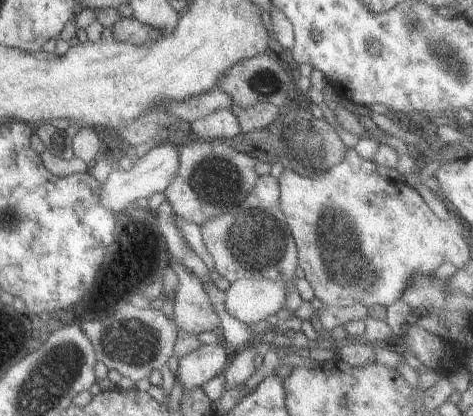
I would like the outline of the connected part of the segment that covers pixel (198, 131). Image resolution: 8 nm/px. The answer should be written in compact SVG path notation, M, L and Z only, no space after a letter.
M218 109L191 123L192 137L205 140L232 139L241 133L238 118L230 109Z

